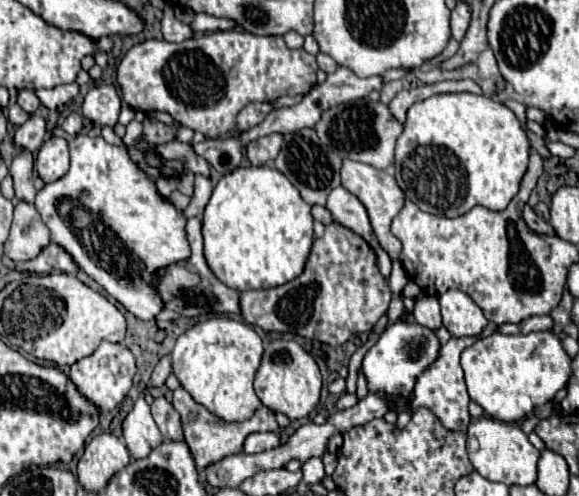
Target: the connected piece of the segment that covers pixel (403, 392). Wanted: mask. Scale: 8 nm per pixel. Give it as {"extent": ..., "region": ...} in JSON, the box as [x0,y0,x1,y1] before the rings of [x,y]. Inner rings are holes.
{"extent":[362,319,442,413],"region":[[[398,319],[396,323],[388,325],[380,339],[368,349],[362,359],[362,373],[368,383],[368,391],[380,397],[394,397],[396,401],[390,405],[390,411],[402,413],[410,409],[410,401],[414,397],[414,383],[416,379],[438,359],[442,343],[438,335],[412,319]]]}

